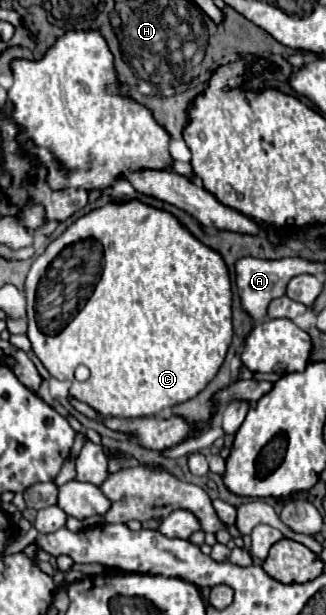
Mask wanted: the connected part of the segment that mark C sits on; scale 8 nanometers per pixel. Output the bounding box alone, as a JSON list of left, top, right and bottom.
[25,199,233,417]

